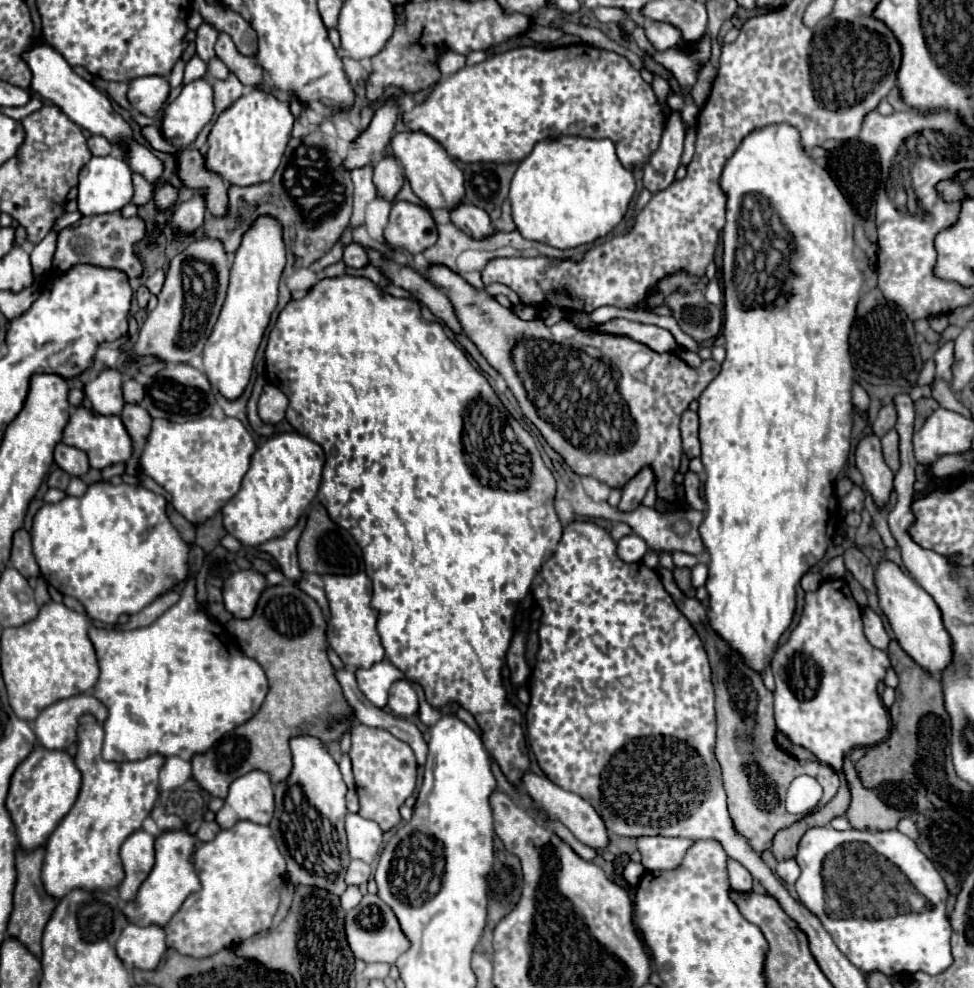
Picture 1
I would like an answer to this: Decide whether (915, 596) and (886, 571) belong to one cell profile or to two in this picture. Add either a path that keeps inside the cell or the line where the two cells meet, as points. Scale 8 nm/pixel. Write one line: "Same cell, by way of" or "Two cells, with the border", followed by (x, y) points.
Same cell, by way of (898, 584)

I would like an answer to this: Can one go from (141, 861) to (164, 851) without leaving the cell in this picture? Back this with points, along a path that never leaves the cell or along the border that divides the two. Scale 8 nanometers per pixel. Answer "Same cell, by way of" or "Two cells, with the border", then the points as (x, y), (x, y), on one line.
Two cells, with the border (123, 904), (133, 901), (137, 896), (139, 887), (147, 878), (147, 875), (149, 875), (151, 869), (153, 869), (155, 864), (154, 842), (156, 838)

